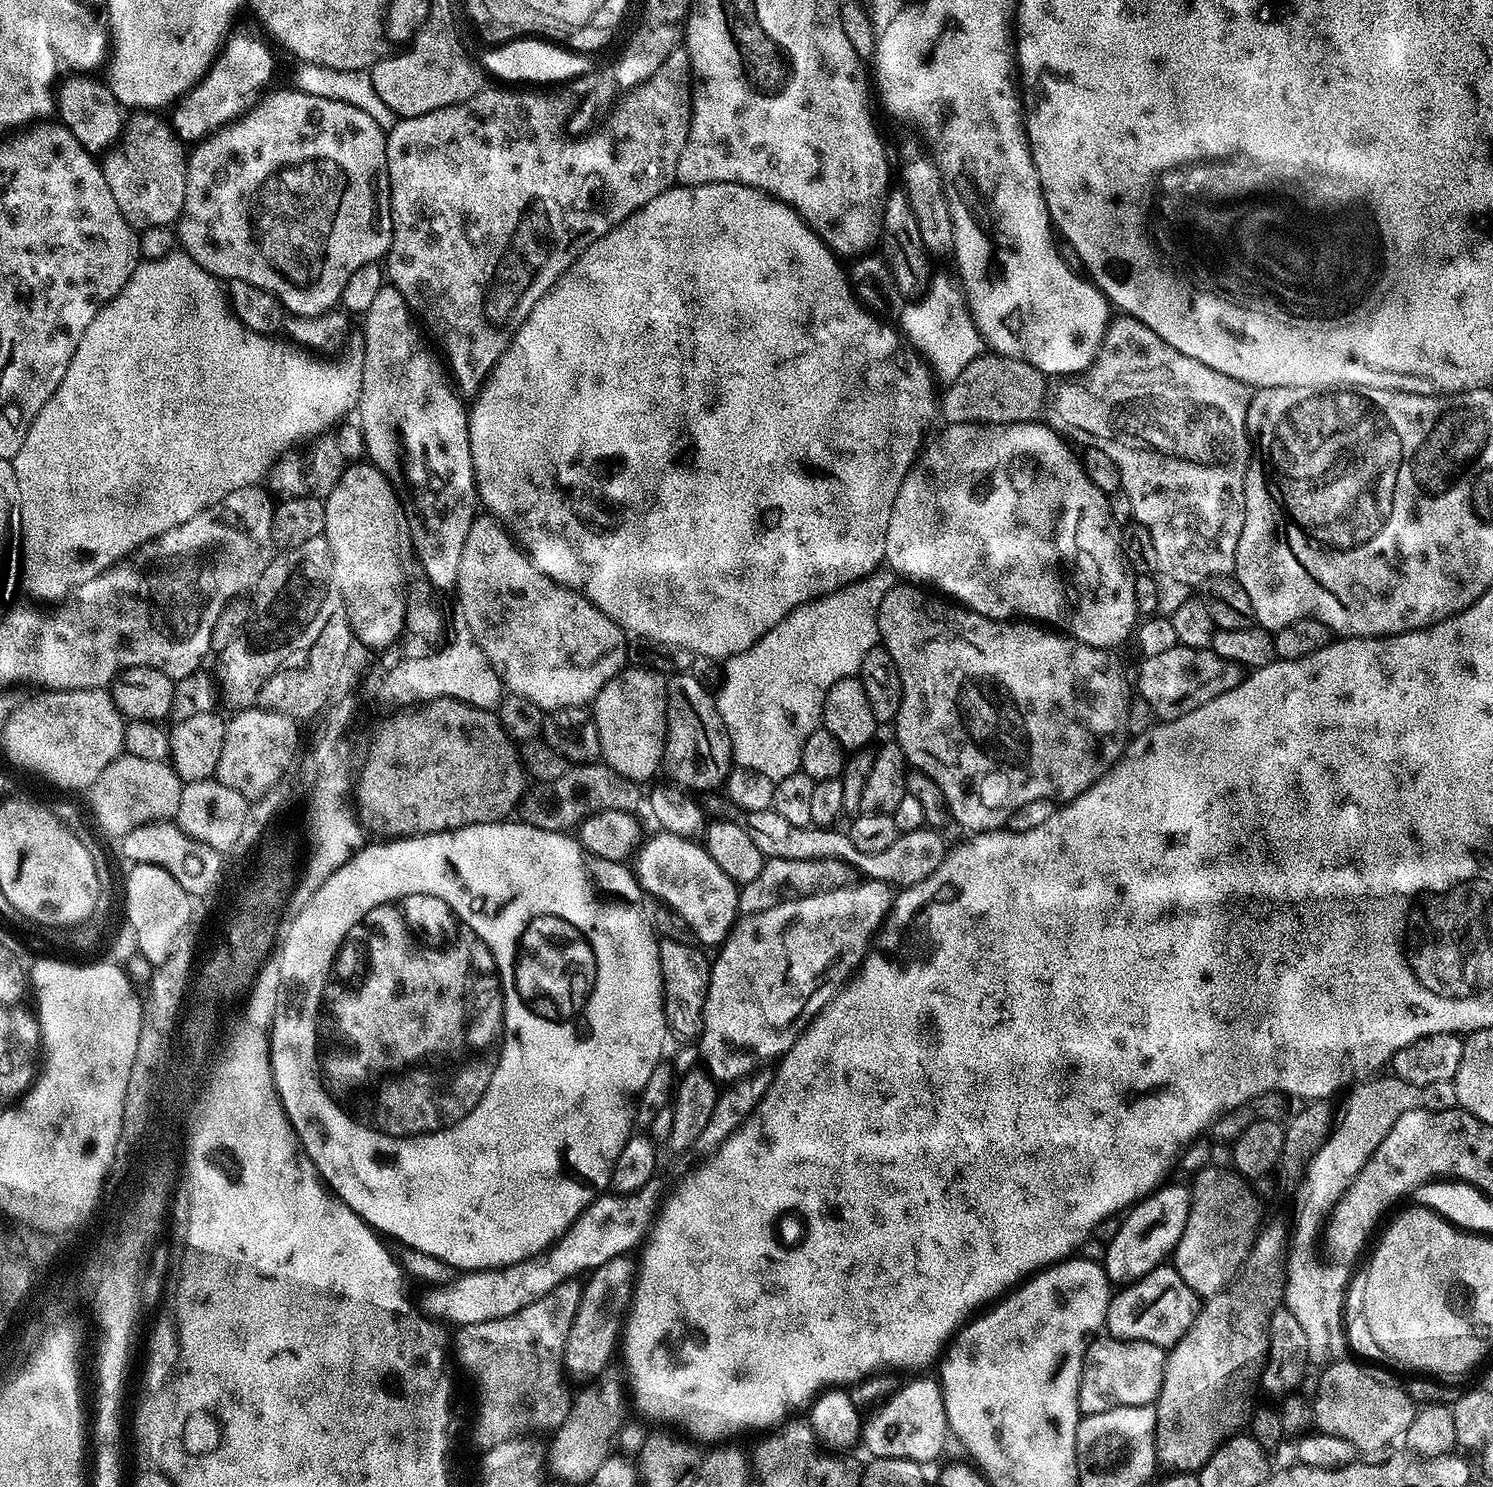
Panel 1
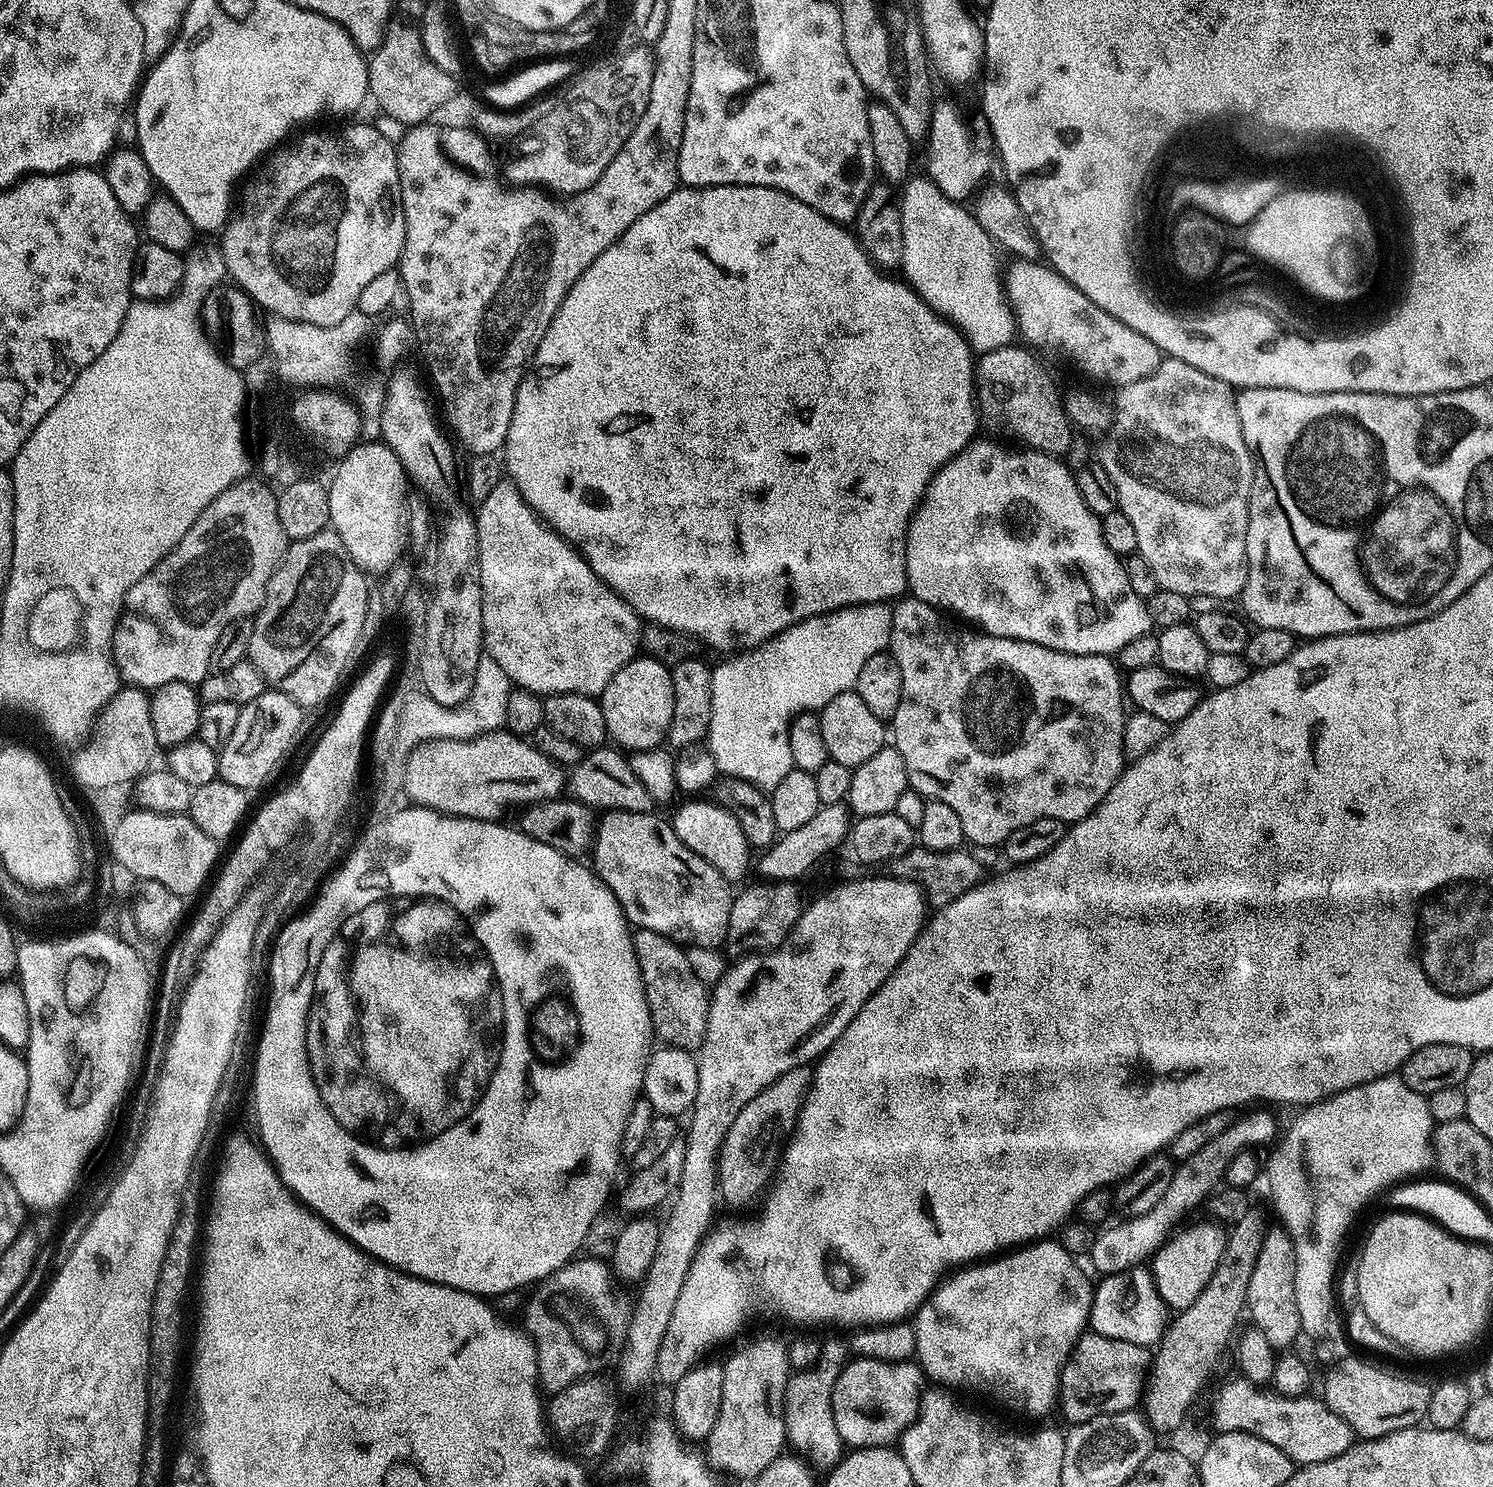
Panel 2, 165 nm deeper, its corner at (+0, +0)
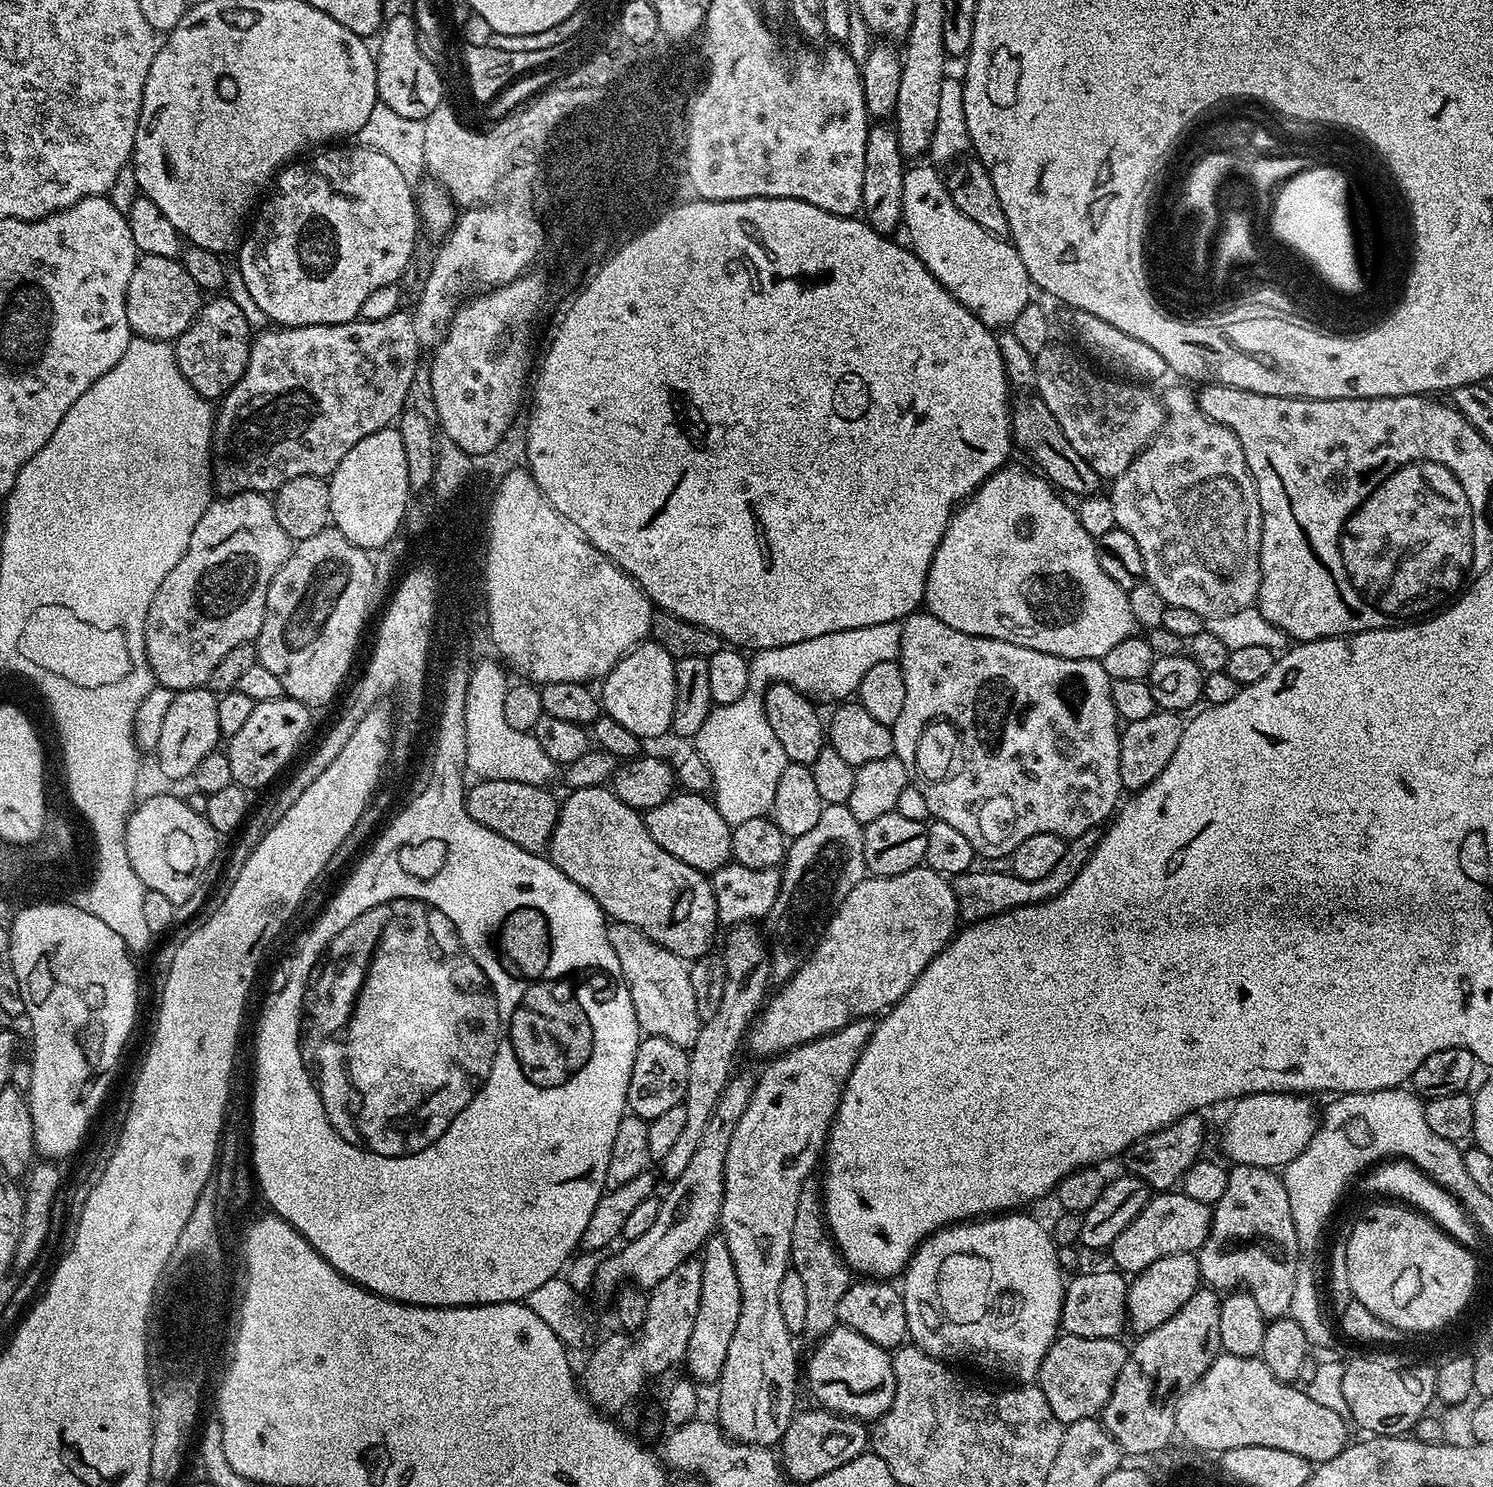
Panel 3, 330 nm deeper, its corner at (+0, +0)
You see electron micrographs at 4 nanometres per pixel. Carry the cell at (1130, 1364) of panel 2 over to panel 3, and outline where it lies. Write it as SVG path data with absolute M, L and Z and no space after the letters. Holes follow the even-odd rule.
M1060 1334L1057 1335L1056 1340L1052 1343L1052 1348L1048 1352L1048 1356L1046 1359L1044 1359L1044 1364L1042 1367L1040 1367L1040 1375L1038 1377L1038 1387L1042 1390L1042 1394L1046 1394L1046 1402L1050 1402L1050 1410L1054 1410L1054 1418L1058 1418L1061 1422L1061 1424L1067 1426L1069 1424L1073 1424L1074 1422L1078 1422L1079 1420L1091 1420L1093 1418L1099 1417L1101 1413L1103 1413L1104 1407L1106 1406L1106 1402L1110 1398L1110 1394L1114 1390L1114 1386L1118 1382L1118 1374L1122 1374L1122 1366L1126 1366L1126 1358L1128 1357L1130 1348L1129 1345L1126 1343L1125 1345L1123 1344L1123 1339L1120 1338L1113 1338L1110 1336L1107 1336L1106 1338L1086 1338L1085 1336L1070 1336L1067 1334Z

